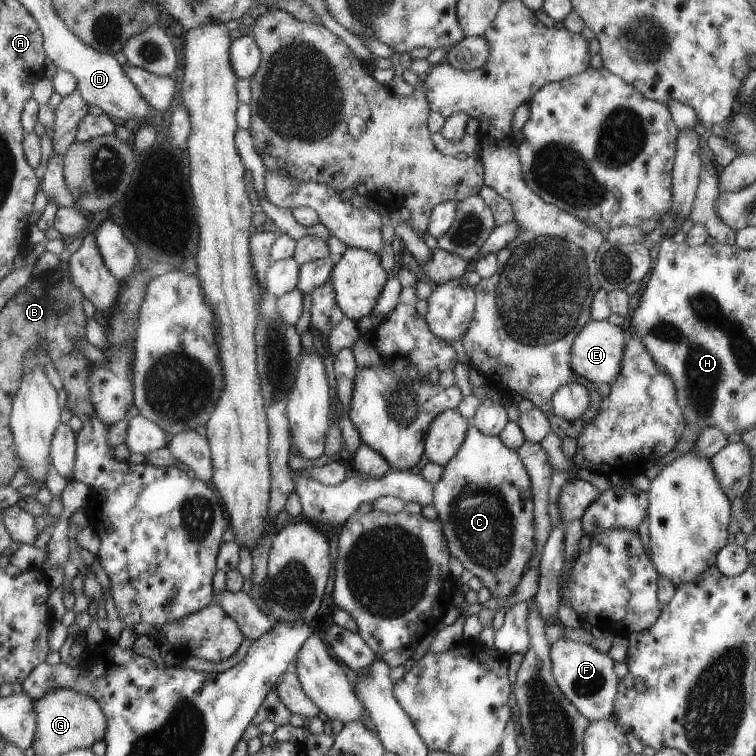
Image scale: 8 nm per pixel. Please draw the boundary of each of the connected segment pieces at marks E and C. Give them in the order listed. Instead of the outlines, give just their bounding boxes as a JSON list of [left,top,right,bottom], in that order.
[[570,319,626,384],[432,423,535,600]]

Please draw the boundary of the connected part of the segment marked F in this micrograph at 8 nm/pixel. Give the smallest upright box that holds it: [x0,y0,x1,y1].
[549,638,618,722]

